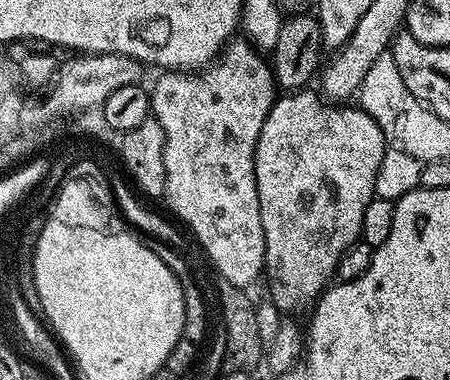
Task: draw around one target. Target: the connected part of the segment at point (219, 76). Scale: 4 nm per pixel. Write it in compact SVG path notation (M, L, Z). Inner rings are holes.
M235 37L206 69L194 73L164 70L160 75L163 76L156 81L155 88L150 88L149 94L151 115L165 129L166 179L162 198L167 199L170 214L190 232L199 247L203 246L222 282L250 288L250 283L265 271L265 229L261 229L261 205L257 201L255 146L261 125L265 125L265 117L269 117L269 109L277 98L272 64L255 44Z

